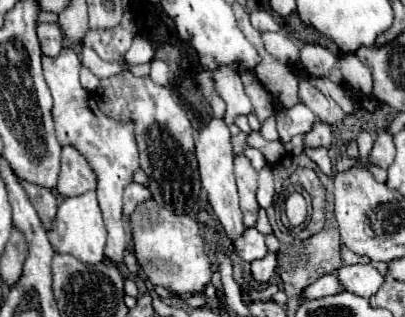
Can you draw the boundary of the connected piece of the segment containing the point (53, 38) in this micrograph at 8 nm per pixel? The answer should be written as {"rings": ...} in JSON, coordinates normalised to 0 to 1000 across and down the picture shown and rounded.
{"rings":[[[99,73],[89,104],[94,104],[94,129],[99,129],[99,148],[104,148],[109,174],[133,180],[153,161],[158,110],[153,110],[153,98],[138,73]]]}

